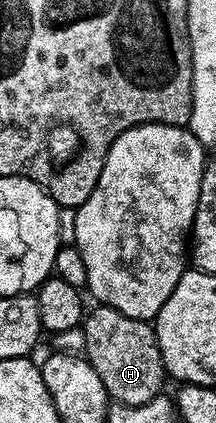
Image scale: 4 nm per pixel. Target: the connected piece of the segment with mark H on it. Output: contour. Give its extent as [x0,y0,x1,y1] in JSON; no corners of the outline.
[82,305,166,407]

